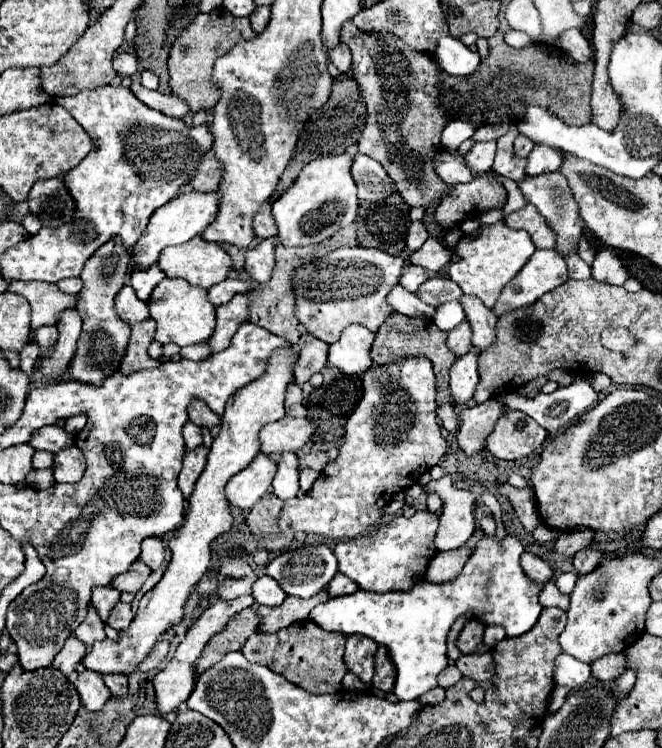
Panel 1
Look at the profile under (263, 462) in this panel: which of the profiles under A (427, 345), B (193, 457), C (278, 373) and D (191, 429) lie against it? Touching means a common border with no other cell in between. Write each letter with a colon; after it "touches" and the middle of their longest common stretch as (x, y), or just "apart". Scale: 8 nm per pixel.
A: apart
B: apart
C: touches (234, 475)
D: apart

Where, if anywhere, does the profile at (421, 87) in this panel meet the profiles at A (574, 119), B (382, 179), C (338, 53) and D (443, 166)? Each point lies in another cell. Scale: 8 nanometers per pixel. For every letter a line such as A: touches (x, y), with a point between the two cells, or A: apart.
A: touches (438, 95)
B: touches (381, 165)
C: touches (350, 54)
D: touches (434, 169)

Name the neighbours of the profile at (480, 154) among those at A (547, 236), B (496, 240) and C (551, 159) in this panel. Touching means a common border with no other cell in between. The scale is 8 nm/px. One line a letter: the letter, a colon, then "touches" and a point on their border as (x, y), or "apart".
A: apart
B: apart
C: apart

